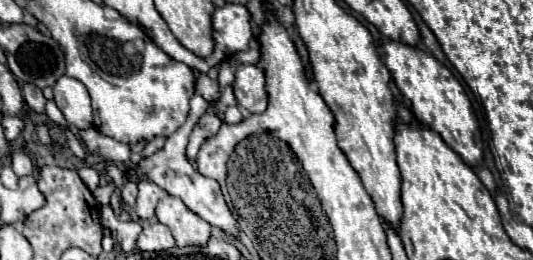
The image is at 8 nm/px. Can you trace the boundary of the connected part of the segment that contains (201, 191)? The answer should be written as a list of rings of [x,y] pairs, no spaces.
[[[198,92],[190,98],[190,114],[188,114],[188,120],[186,124],[174,132],[164,148],[160,148],[154,156],[150,158],[144,158],[138,166],[136,166],[136,174],[134,178],[138,180],[138,176],[148,176],[148,180],[152,180],[154,184],[158,184],[160,188],[164,188],[168,194],[172,196],[178,196],[190,210],[194,210],[198,216],[202,216],[206,222],[210,222],[212,226],[220,228],[224,234],[232,236],[232,238],[240,238],[240,230],[238,230],[238,224],[236,224],[236,218],[232,216],[232,212],[228,210],[226,202],[224,202],[224,196],[220,192],[220,184],[212,178],[206,178],[202,174],[198,174],[198,170],[188,162],[186,158],[186,144],[188,144],[188,136],[194,128],[194,124],[200,120],[200,116],[208,110],[208,102],[202,100],[202,96],[198,96]]]

